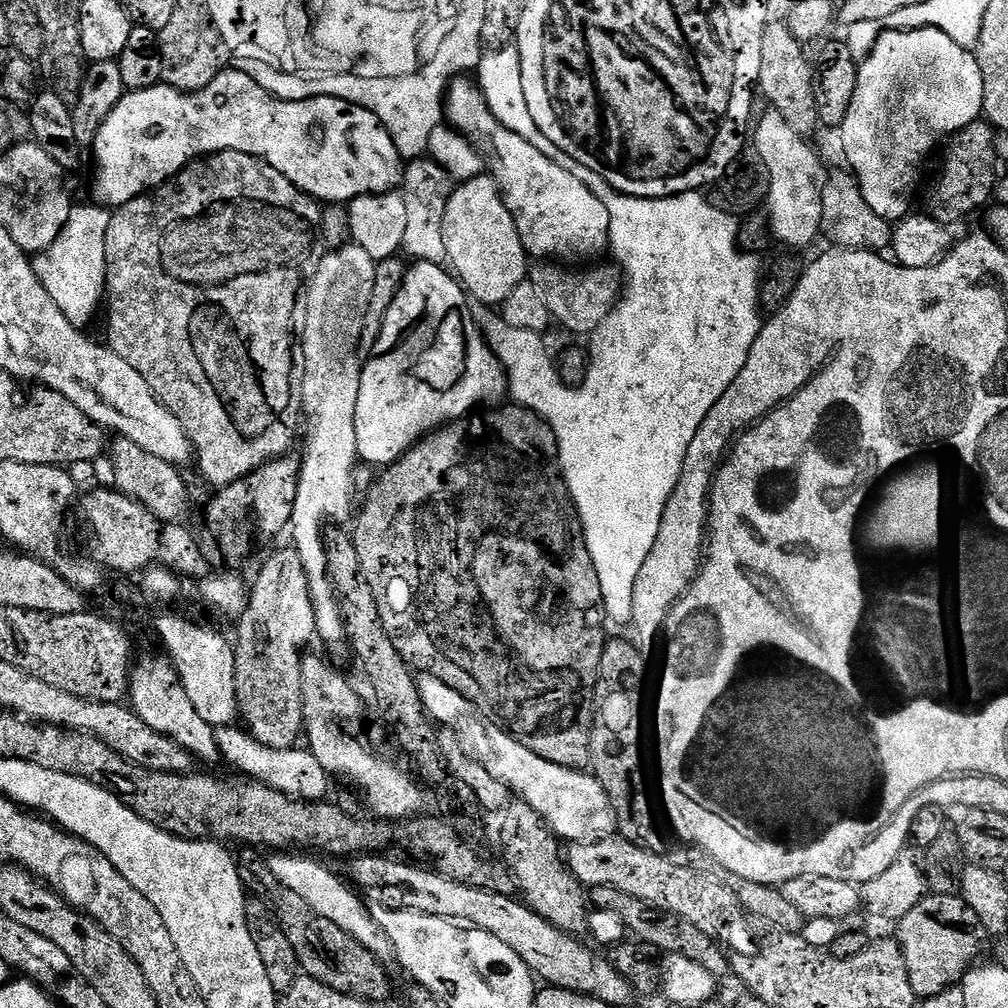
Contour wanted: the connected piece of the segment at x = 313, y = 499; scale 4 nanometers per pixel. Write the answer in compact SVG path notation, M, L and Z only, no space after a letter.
M354 243L321 255L316 271L307 281L306 299L302 304L304 377L300 383L300 403L306 417L306 428L308 424L308 445L302 451L290 533L291 543L300 555L304 576L310 586L310 598L314 602L316 615L316 636L328 644L343 645L345 636L335 591L328 577L324 531L329 522L340 526L348 515L353 515L352 492L354 473L358 467L354 410L358 406L362 371L360 339L362 322L366 322L366 306L370 306L370 294L374 291L377 263L370 258L370 254L366 254L366 250L362 250L362 246Z

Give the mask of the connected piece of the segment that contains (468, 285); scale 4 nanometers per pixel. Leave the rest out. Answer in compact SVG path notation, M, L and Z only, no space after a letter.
M485 174L473 180L465 180L453 187L442 221L442 238L448 255L447 263L456 279L460 281L465 293L473 301L481 300L484 304L503 305L504 300L510 298L510 294L514 294L514 290L525 283L529 275L528 251L522 246L522 238L518 234L514 218L506 206L504 197L500 194L499 186L491 175Z

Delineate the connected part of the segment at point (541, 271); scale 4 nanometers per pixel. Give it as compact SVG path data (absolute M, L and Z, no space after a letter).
M540 262L531 269L530 282L534 290L538 290L542 302L546 302L546 310L555 323L557 320L568 332L591 334L612 313L622 295L621 269L609 264L589 272L571 272L568 269L571 267L556 262Z

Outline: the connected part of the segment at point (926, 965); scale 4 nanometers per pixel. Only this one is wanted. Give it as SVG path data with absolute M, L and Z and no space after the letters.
M957 894L954 896L925 896L910 914L906 914L895 925L895 939L900 942L900 949L906 958L906 972L910 974L910 986L914 986L914 994L921 1001L930 999L932 996L942 994L948 988L955 988L963 981L969 968L973 967L981 959L980 936L981 929L976 922L974 910L964 900L964 897Z

